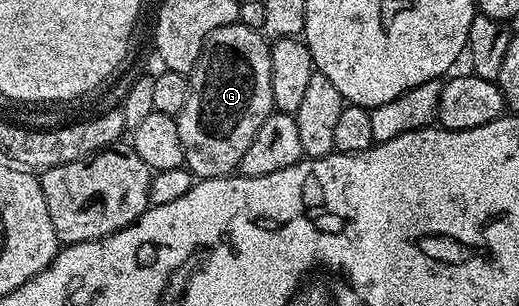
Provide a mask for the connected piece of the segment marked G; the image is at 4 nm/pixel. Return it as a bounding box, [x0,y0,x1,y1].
[176,23,274,179]

